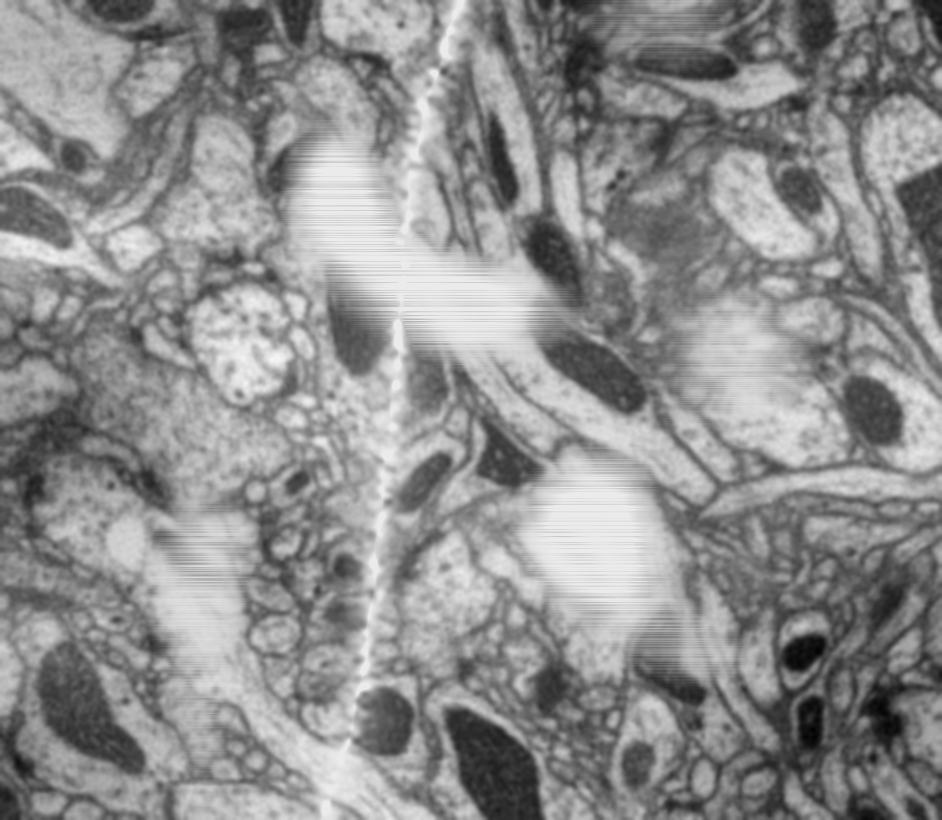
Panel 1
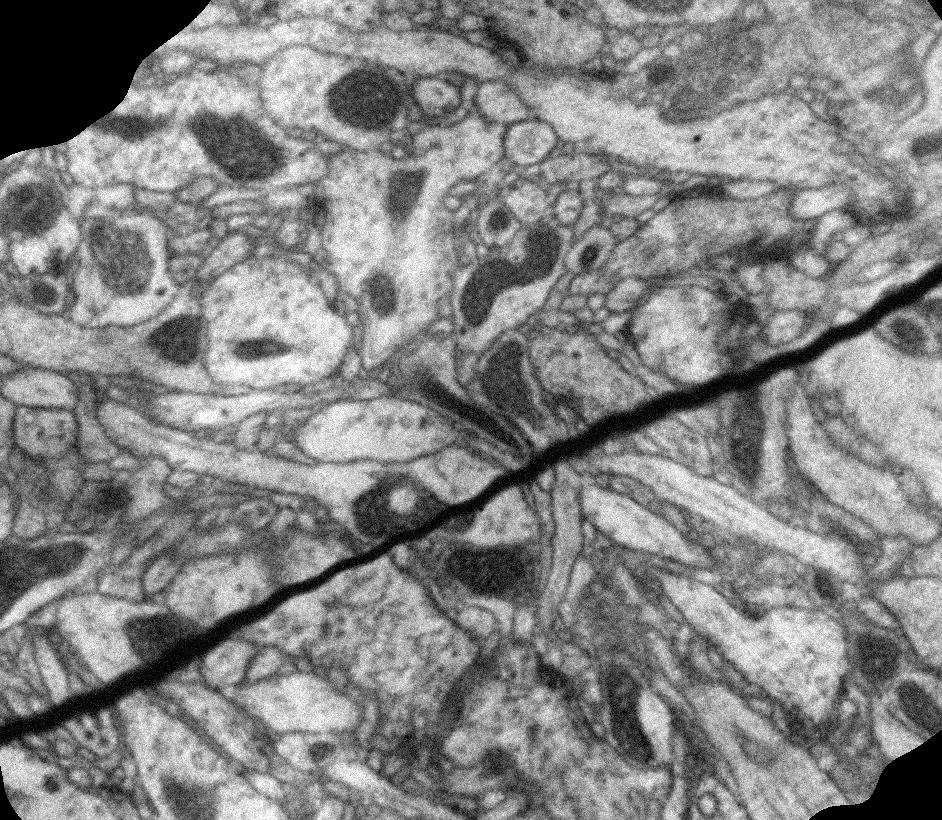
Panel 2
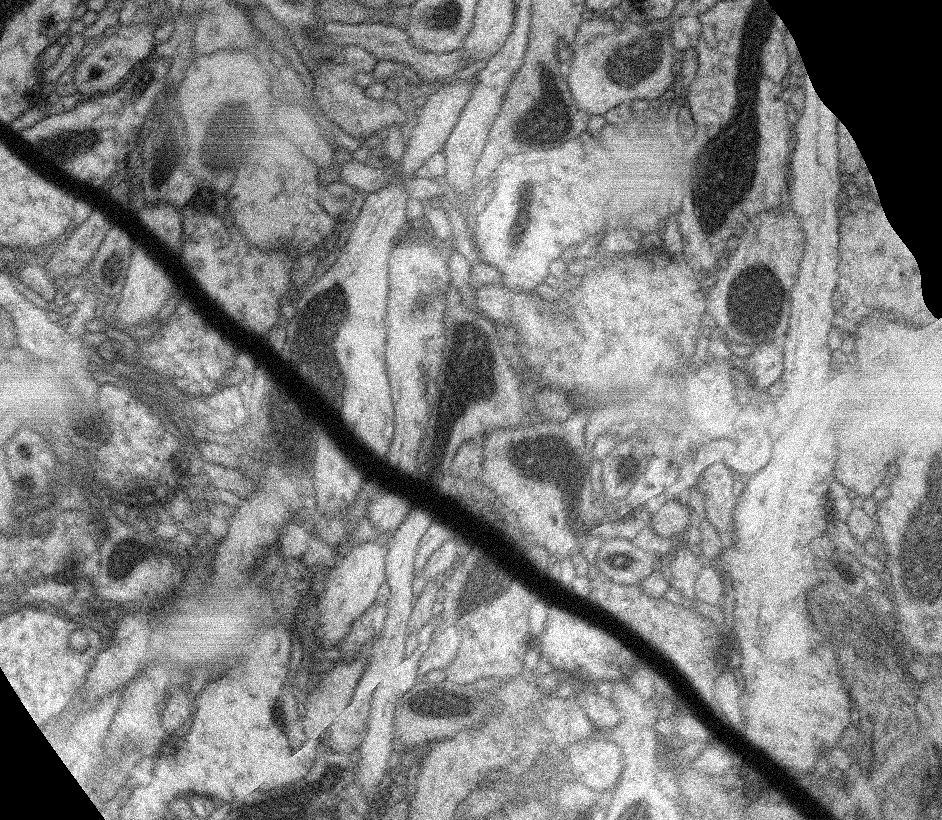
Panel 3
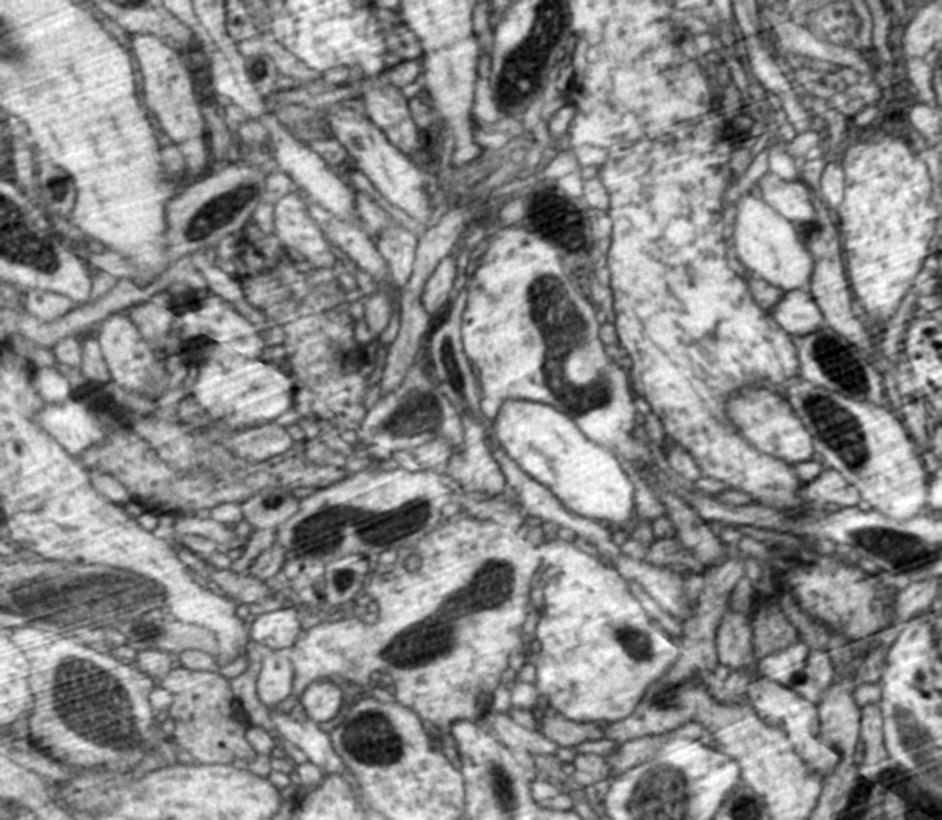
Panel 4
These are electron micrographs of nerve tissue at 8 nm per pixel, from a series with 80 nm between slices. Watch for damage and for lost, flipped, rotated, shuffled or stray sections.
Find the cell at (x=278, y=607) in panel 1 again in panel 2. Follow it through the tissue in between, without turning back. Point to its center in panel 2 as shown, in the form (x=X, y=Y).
(x=583, y=168)

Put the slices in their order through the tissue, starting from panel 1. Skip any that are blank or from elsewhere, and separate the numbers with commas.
1, 3, 2, 4

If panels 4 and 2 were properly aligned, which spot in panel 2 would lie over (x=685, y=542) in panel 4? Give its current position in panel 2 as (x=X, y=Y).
(x=218, y=450)

